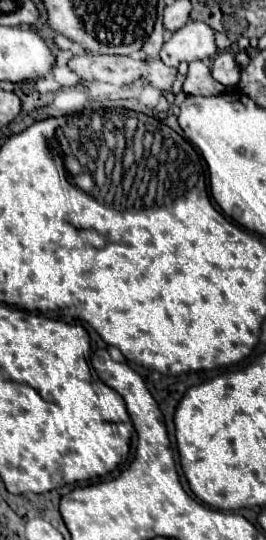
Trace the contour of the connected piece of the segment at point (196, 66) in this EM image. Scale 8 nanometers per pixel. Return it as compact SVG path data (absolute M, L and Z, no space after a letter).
M191 61L189 63L189 73L183 83L185 95L223 95L227 91L225 85L217 83L211 75L211 69L203 61Z

